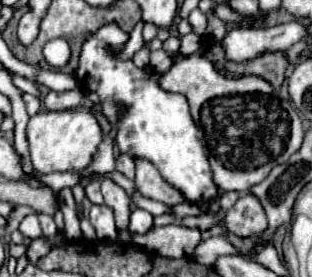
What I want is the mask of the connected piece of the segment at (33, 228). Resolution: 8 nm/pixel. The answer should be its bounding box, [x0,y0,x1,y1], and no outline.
[18,214,44,240]

